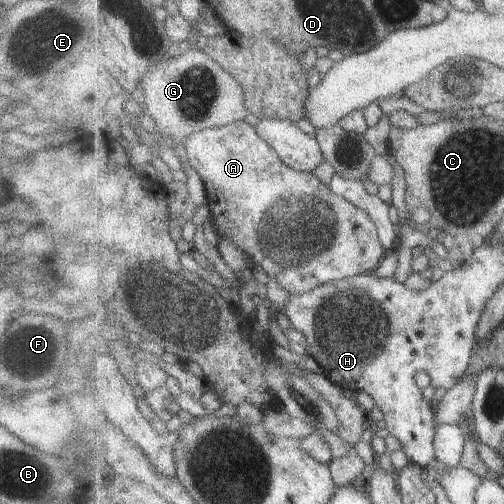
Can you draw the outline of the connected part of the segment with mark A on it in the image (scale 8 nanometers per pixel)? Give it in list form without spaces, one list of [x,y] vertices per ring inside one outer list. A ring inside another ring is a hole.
[[[247,122],[206,128],[201,136],[189,136],[184,155],[203,180],[206,191],[206,201],[193,216],[195,228],[202,228],[208,220],[221,239],[231,240],[251,256],[253,265],[276,279],[277,284],[289,293],[308,293],[328,282],[373,273],[383,260],[387,249],[381,246],[372,217],[347,198],[334,193],[313,171],[301,172],[285,164],[276,150]]]

